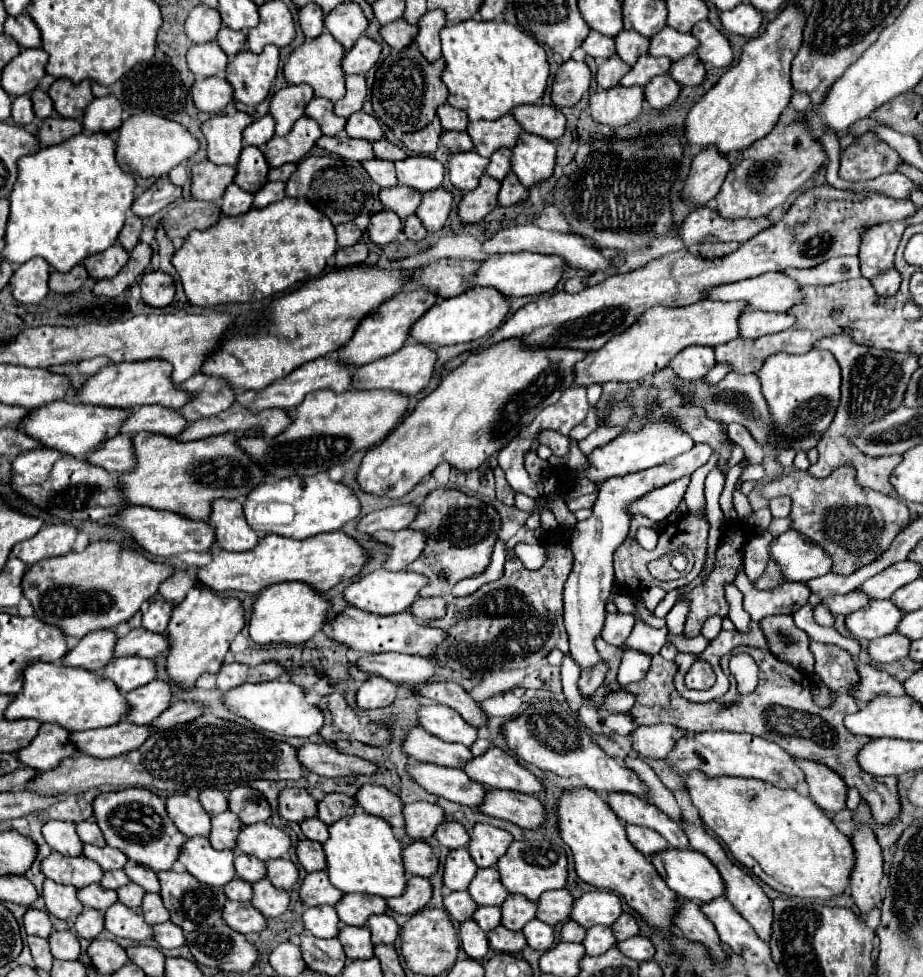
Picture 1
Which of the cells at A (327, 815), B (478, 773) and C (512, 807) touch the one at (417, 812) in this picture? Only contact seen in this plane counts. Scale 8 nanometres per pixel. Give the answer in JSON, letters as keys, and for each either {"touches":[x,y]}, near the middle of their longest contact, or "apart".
{"A":"apart","B":"apart","C":"apart"}

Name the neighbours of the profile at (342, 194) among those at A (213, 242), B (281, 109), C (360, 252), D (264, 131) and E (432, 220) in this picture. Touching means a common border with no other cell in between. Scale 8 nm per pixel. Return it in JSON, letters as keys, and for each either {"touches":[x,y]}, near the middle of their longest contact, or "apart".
{"A":{"touches":[313,206]},"B":"apart","C":"apart","D":"apart","E":"apart"}

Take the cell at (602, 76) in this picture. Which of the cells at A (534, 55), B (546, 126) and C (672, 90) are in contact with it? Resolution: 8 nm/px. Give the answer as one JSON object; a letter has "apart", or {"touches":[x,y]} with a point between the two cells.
{"A":"apart","B":"apart","C":"apart"}

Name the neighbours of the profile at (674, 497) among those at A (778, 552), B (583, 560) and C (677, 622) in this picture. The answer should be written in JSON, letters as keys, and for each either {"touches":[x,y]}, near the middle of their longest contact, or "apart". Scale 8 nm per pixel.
{"A":"apart","B":{"touches":[652,491]},"C":"apart"}

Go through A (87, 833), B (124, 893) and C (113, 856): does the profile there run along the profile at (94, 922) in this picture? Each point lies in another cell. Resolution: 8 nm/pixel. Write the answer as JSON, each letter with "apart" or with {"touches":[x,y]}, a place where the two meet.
{"A":"apart","B":"apart","C":"apart"}

